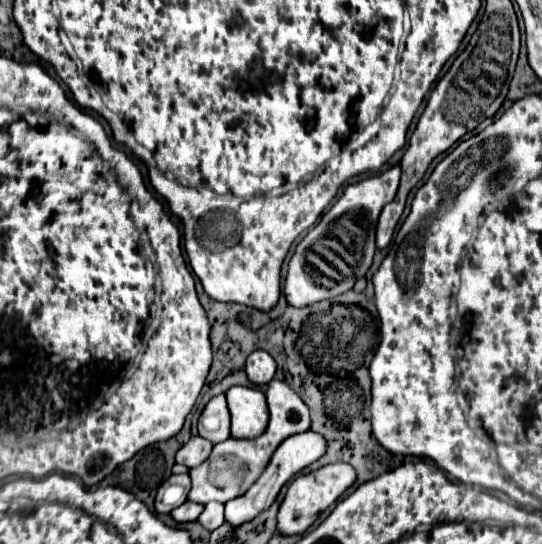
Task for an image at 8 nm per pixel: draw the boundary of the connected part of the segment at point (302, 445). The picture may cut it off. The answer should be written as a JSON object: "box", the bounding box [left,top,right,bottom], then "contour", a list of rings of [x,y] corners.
{"box":[226,430,326,526],"contour":[[[312,430],[302,432],[302,434],[294,434],[292,438],[286,438],[282,442],[282,446],[278,446],[278,450],[274,450],[274,454],[272,454],[270,462],[266,464],[266,470],[260,474],[258,482],[254,482],[254,486],[250,486],[250,490],[246,490],[246,494],[240,494],[238,498],[232,498],[230,502],[226,502],[226,522],[230,526],[240,526],[242,522],[256,518],[260,512],[264,512],[274,502],[280,488],[294,474],[298,474],[300,470],[304,470],[306,466],[316,462],[324,452],[326,452],[326,440],[320,434],[314,434]]]}

